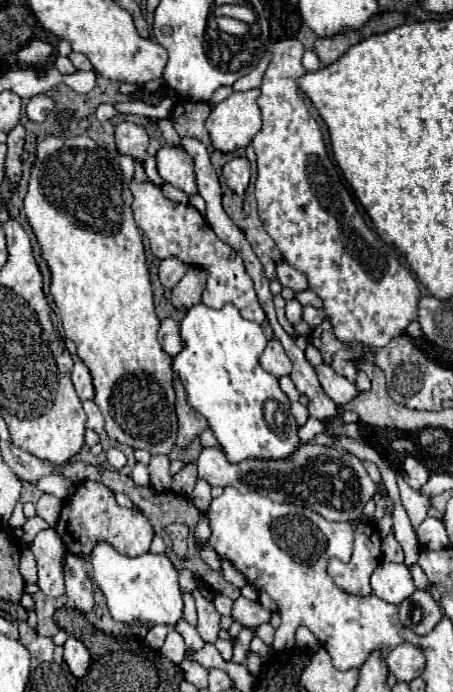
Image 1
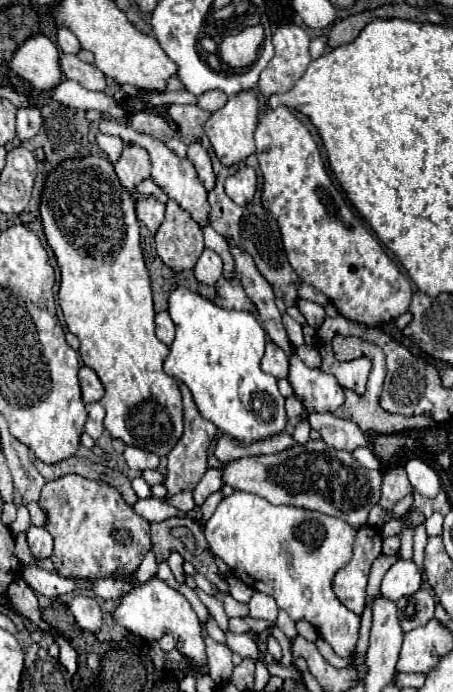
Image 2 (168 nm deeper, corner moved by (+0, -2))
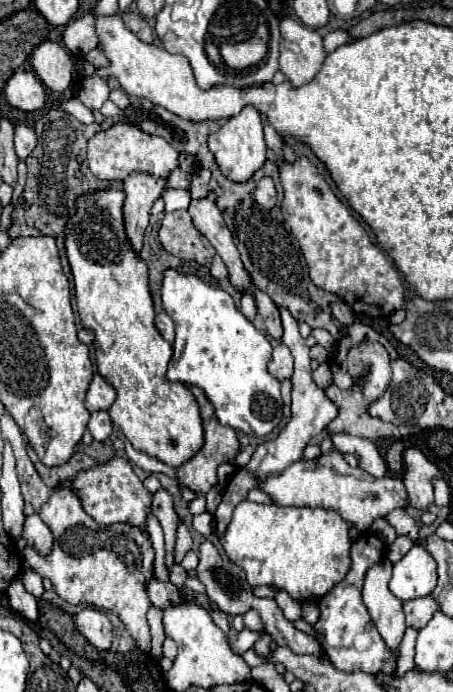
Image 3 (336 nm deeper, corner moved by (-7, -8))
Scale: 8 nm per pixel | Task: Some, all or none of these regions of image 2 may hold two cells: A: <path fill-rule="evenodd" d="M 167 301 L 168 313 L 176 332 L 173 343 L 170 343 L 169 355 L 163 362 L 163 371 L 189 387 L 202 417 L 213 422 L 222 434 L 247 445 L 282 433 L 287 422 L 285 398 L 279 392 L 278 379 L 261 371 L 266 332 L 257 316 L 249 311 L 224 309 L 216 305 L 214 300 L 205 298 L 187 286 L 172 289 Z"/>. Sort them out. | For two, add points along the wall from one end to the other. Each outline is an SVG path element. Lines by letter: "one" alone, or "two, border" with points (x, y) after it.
A: one

